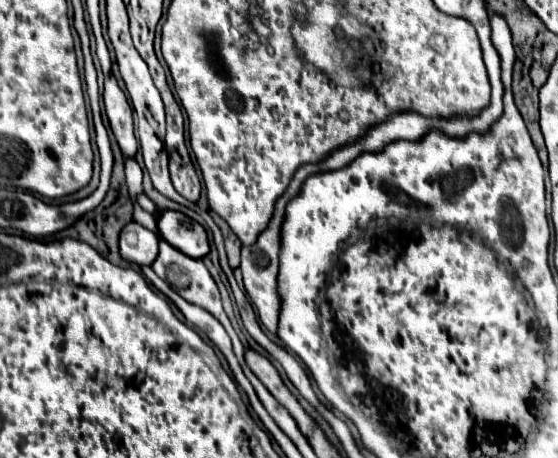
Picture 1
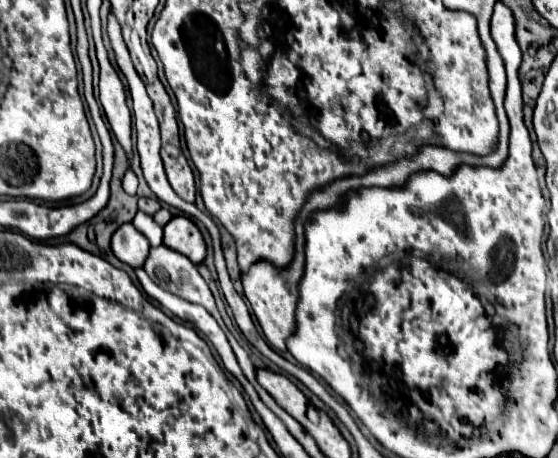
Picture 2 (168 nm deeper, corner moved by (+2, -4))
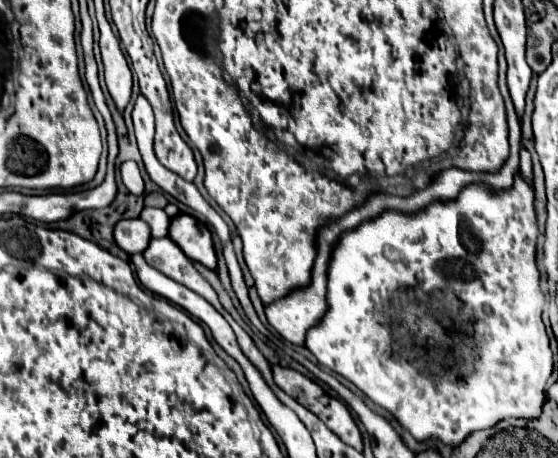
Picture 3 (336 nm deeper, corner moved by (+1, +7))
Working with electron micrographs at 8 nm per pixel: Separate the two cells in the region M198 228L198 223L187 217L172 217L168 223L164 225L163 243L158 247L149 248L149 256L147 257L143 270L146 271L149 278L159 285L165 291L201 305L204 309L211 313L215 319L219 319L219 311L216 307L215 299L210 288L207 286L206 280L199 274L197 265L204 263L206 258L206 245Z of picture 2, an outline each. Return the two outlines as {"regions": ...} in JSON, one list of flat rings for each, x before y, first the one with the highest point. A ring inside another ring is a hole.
{"regions":[[[172,217,164,225,163,245,185,255,194,265,204,263,206,258,206,243,198,228,198,223,187,217]],[[163,244,150,247,149,256,142,268,165,291,203,306,215,319,221,317,208,283,197,271,197,266,185,255,180,255]]]}

